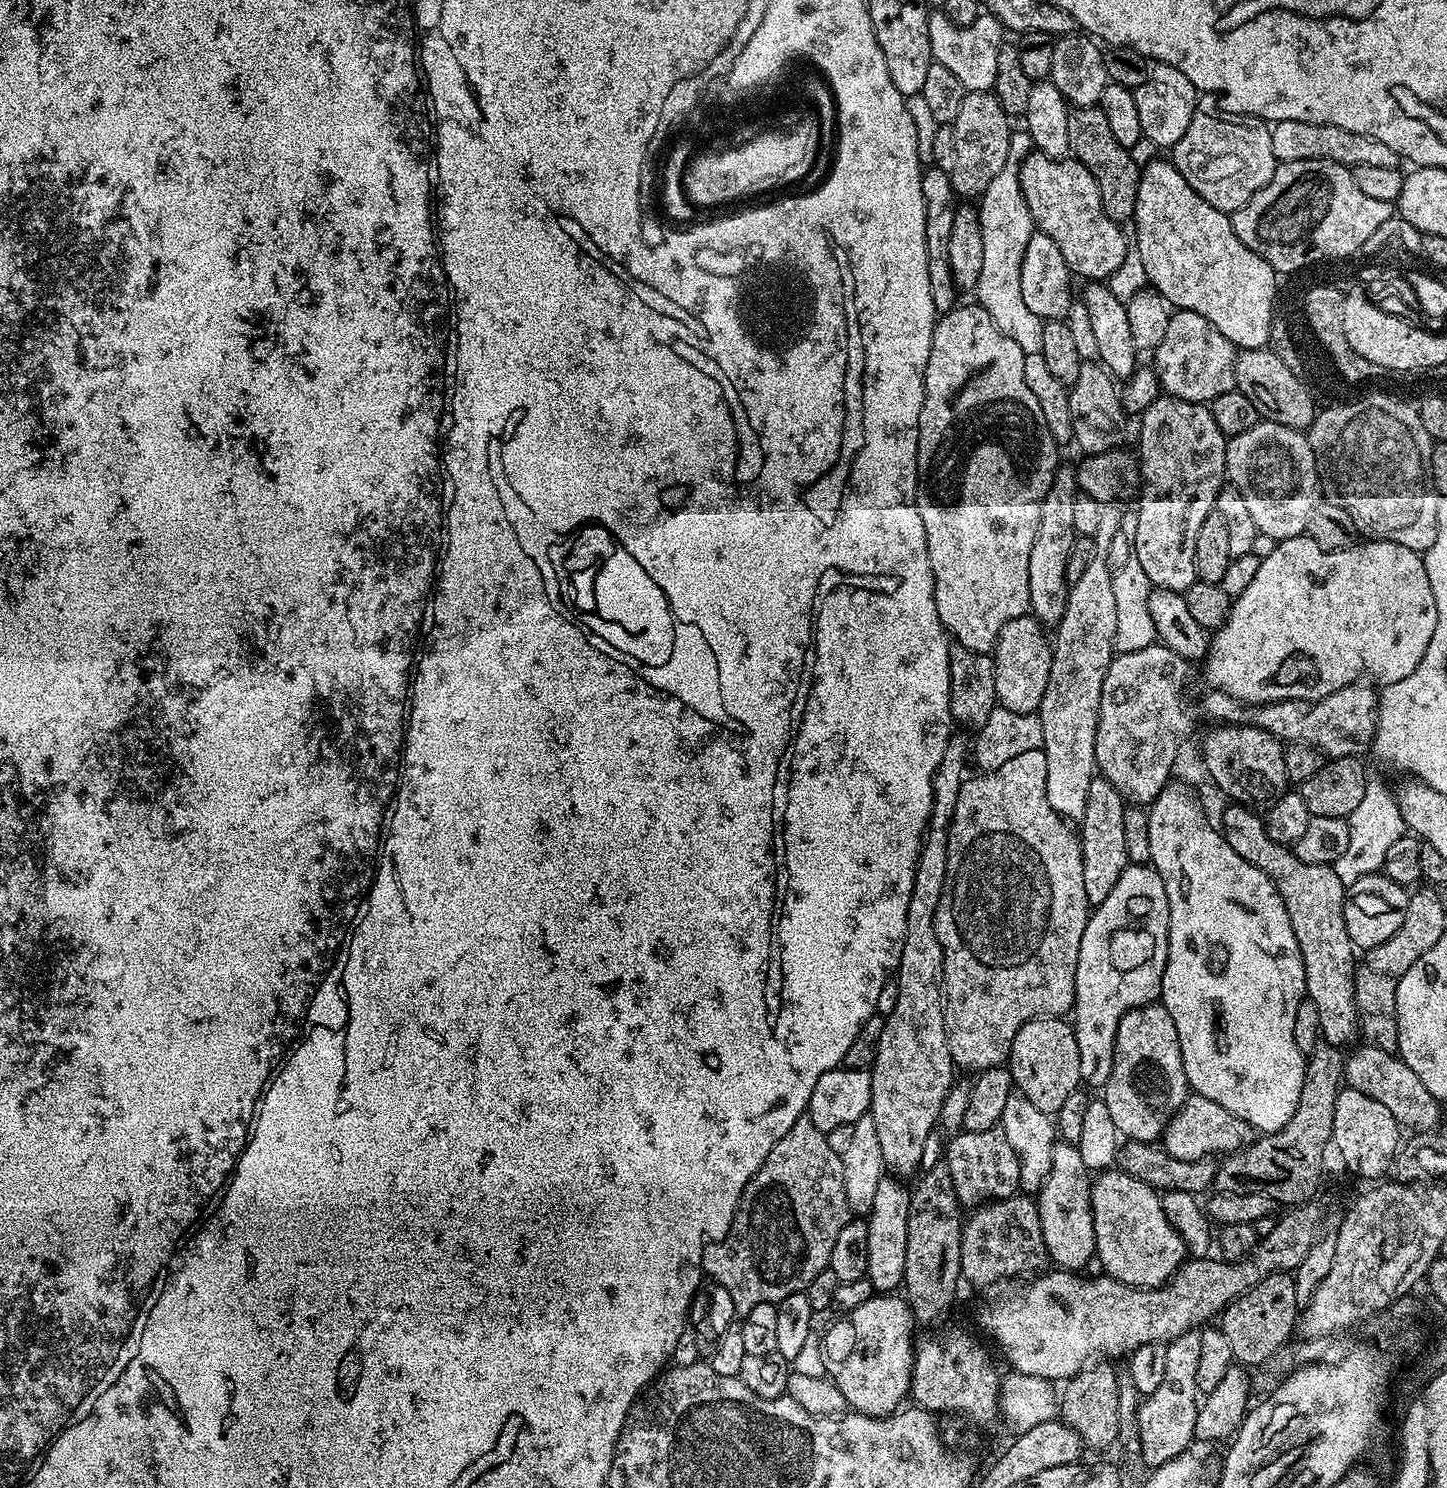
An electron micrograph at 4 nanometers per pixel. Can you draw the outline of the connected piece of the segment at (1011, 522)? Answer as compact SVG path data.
M975 302L969 304L961 303L959 306L950 309L949 312L943 313L937 319L934 326L934 334L930 342L930 358L926 362L926 374L924 375L924 409L920 412L920 421L918 422L918 474L916 475L916 505L922 514L922 526L926 526L926 546L930 554L930 566L934 574L934 602L938 606L938 618L944 623L944 631L955 643L966 646L966 650L974 650L985 654L991 653L996 646L996 639L1002 630L1002 626L1006 626L1006 622L1010 622L1014 618L1025 615L1030 608L1030 550L1034 547L1034 534L1038 534L1038 518L1042 515L1042 498L1046 498L1046 490L1050 490L1052 479L1058 467L1056 461L1056 452L1058 446L1054 442L1054 438L1050 434L1050 430L1046 430L1046 417L1042 414L1042 409L1038 406L1038 402L1034 398L1034 394L1030 391L1030 386L1026 386L1026 374L1022 374L1022 366L1024 365L1025 354L1022 346L1018 346L1018 342L1014 342L1014 338L1006 338L1006 334L1002 334L1002 330L998 330L998 326L994 326L994 318L990 318L990 314L986 314L986 310L981 308Z

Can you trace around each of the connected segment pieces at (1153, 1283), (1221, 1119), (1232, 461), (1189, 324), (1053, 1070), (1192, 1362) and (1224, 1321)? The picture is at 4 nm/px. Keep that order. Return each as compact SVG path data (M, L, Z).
M1105 1170L1092 1180L1095 1259L1112 1279L1132 1288L1159 1288L1186 1260L1182 1238L1162 1210L1161 1193L1119 1170Z
M1189 1095L1186 1103L1174 1114L1166 1126L1162 1146L1174 1158L1183 1160L1206 1160L1224 1158L1231 1153L1242 1151L1254 1140L1254 1130L1242 1118L1230 1114L1218 1102L1210 1102L1205 1096Z
M1261 419L1260 423L1250 426L1250 430L1242 430L1242 434L1228 440L1224 471L1227 483L1236 488L1238 494L1242 494L1243 500L1246 501L1257 533L1268 534L1277 542L1305 535L1311 512L1321 503L1322 489L1312 447L1301 429Z
M1176 310L1169 315L1166 334L1162 342L1158 342L1154 353L1156 377L1160 379L1161 389L1169 396L1176 396L1180 400L1189 400L1195 404L1210 402L1218 394L1226 394L1235 389L1234 362L1237 351L1236 345L1228 341L1226 334L1218 334L1218 330L1214 330L1214 326L1210 326L1210 322L1202 318L1202 314Z
M1039 1016L1023 1024L1018 1034L1014 1034L1006 1067L1012 1074L1013 1085L1020 1093L1030 1098L1038 1110L1055 1117L1056 1112L1062 1110L1066 1098L1070 1098L1070 1094L1081 1087L1079 1061L1075 1027L1059 1016Z
M1193 1330L1182 1334L1169 1340L1167 1346L1166 1371L1162 1378L1162 1386L1158 1386L1154 1394L1143 1397L1137 1410L1139 1459L1145 1460L1149 1469L1170 1462L1193 1447L1196 1440L1194 1422L1201 1409L1198 1403L1198 1397L1201 1395L1198 1390L1198 1357L1202 1351L1200 1332Z
M1274 1272L1270 1276L1261 1276L1258 1283L1248 1292L1237 1296L1227 1308L1224 1309L1218 1320L1218 1327L1226 1334L1230 1341L1232 1359L1240 1366L1253 1366L1264 1364L1288 1339L1292 1332L1298 1328L1298 1301L1296 1298L1296 1277L1286 1272Z

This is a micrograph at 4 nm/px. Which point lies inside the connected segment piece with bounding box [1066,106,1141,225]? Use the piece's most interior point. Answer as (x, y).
(1092, 143)

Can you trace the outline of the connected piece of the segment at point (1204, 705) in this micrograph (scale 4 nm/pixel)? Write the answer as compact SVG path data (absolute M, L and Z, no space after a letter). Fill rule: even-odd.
M1364 683L1347 684L1342 686L1342 690L1326 694L1326 698L1311 703L1307 700L1279 700L1273 704L1243 704L1230 694L1208 690L1200 700L1200 708L1221 725L1261 728L1281 742L1313 745L1325 757L1333 760L1343 756L1360 758L1365 755L1364 751L1372 748L1378 703L1377 689L1371 683Z

